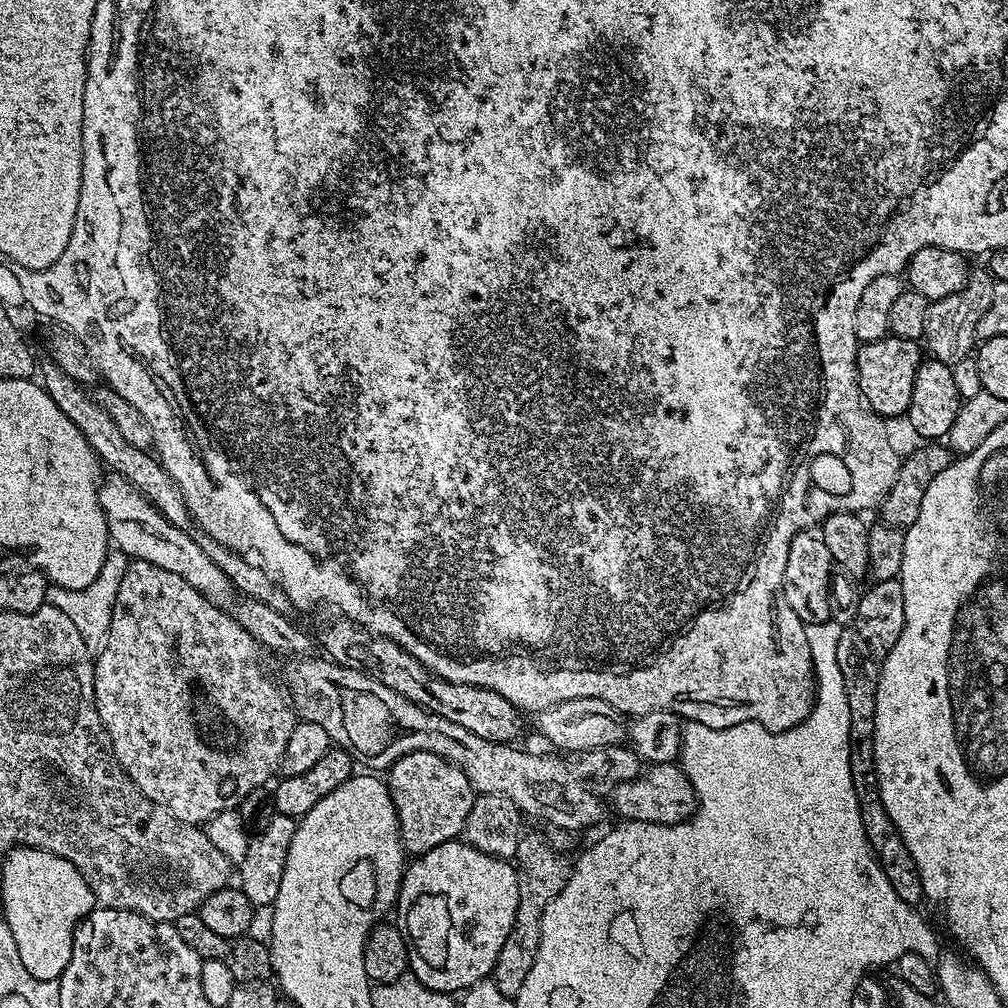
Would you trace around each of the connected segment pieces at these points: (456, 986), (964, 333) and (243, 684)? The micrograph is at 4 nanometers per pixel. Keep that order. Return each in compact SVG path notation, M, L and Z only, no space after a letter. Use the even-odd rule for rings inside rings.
M460 838L442 842L442 846L423 852L405 867L394 909L398 927L408 943L411 975L416 976L422 986L449 994L463 993L479 980L489 979L502 951L502 942L506 942L514 926L517 910L518 878L515 867L509 861L482 854L482 850L465 844Z
M976 268L969 271L967 282L962 290L947 295L946 298L931 301L927 310L923 341L929 348L929 355L943 364L953 366L967 359L976 346L976 328L978 320L989 309L996 282L987 269Z
M132 560L129 563L126 574L122 574L122 586L118 586L118 598L114 598L114 614L110 622L110 634L106 638L104 647L100 649L94 660L96 673L94 674L94 698L96 699L96 709L102 718L102 726L108 732L108 738L112 742L112 753L116 755L116 761L122 766L122 770L150 802L162 806L181 824L195 824L197 826L207 825L208 821L213 820L218 814L239 809L240 803L255 788L263 788L273 779L269 774L268 768L280 766L280 759L286 750L286 742L290 742L290 734L298 722L298 717L285 693L264 673L264 668L260 665L260 652L256 640L232 617L231 611L223 608L215 608L210 601L205 600L202 593L194 590L190 582L182 582L178 574L170 574L170 570L162 570L162 566L154 566L150 562ZM200 608L208 608L204 616L200 616ZM193 683L210 686L210 695L220 708L228 711L228 716L233 716L236 724L240 724L240 729L244 732L246 747L240 756L216 756L216 752L208 752L204 744L199 744L196 740L196 732L192 732L192 724L188 720L188 688Z

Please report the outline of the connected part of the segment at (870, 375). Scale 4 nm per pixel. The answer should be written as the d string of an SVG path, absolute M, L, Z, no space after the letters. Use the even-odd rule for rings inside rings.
M887 335L881 340L861 343L856 350L856 387L867 407L877 416L903 417L910 406L910 394L914 390L914 374L922 363L921 345L914 340Z

